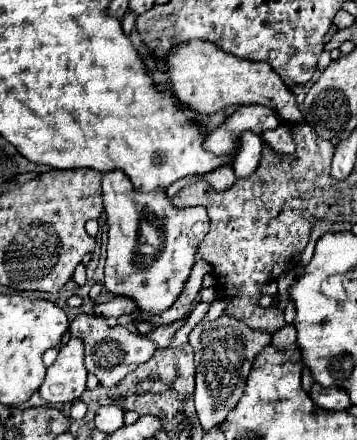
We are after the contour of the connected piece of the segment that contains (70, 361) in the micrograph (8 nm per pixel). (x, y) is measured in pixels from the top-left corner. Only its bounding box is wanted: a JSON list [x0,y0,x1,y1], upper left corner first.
[39,338,87,404]

